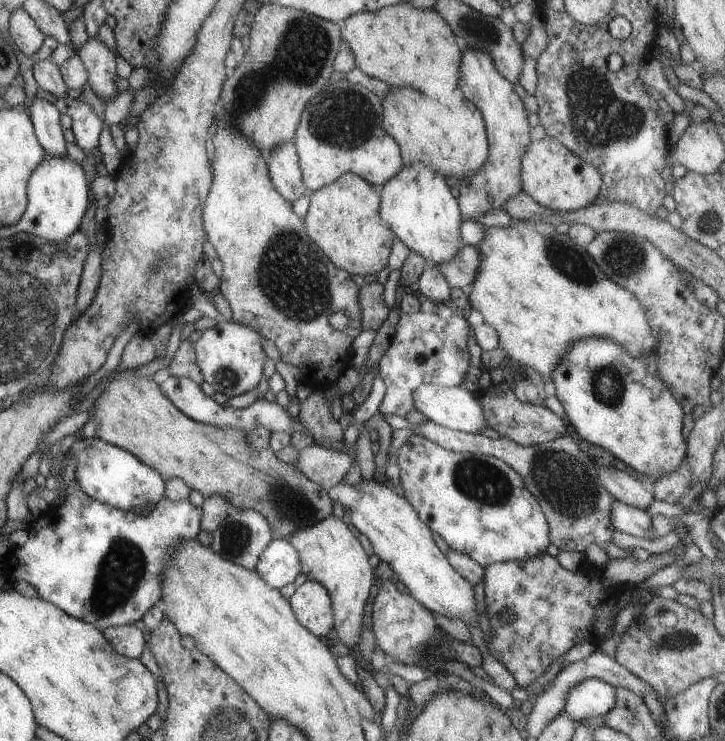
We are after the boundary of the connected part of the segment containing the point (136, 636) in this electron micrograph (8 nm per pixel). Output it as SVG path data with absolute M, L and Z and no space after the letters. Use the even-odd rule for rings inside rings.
M136 625L104 628L103 635L111 642L116 654L128 658L139 659L144 646L147 645L142 630L139 630Z

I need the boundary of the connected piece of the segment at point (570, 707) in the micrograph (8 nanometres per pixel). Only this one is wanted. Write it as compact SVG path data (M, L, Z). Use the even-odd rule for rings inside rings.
M596 677L586 678L568 692L564 712L573 721L580 722L582 719L604 716L614 708L615 702L615 686Z

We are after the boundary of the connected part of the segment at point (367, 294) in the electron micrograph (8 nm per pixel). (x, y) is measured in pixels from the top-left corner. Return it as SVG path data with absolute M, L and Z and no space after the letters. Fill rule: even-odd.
M379 281L364 283L359 288L358 298L362 309L362 330L378 331L391 311L384 300L384 285Z

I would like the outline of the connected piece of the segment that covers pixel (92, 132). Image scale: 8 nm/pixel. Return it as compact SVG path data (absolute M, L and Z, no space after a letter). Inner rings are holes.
M62 97L54 101L61 114L72 118L71 130L75 136L76 144L84 150L86 157L98 148L98 137L102 128L102 120L84 100Z

